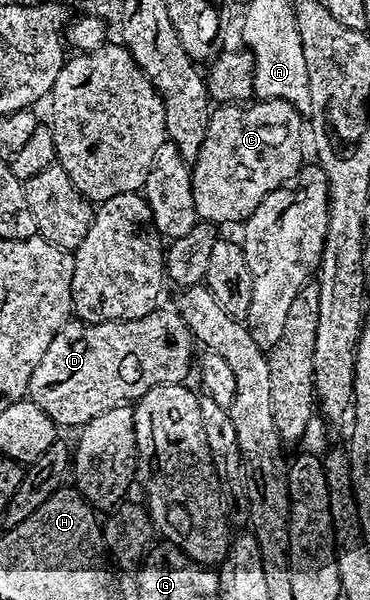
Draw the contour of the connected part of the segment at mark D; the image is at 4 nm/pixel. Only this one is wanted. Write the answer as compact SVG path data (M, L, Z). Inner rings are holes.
M155 309L139 319L124 319L117 323L67 321L56 337L52 337L52 345L48 345L44 357L40 357L40 365L32 369L28 397L40 405L59 428L80 429L92 421L92 417L100 417L100 413L108 413L108 409L136 401L156 385L182 383L189 371L191 374L196 359L196 340L177 310L162 310Z

